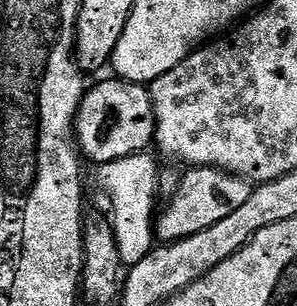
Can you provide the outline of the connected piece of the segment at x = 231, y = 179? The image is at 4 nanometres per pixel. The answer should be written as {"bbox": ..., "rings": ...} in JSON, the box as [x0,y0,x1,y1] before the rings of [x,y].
{"bbox":[156,167,251,242],"rings":[[[190,167],[181,174],[177,189],[174,190],[166,210],[156,217],[156,237],[159,242],[179,241],[188,235],[196,235],[196,231],[204,231],[220,219],[228,219],[232,211],[237,211],[250,194],[251,182],[245,177],[237,177],[234,173],[225,173],[223,169],[204,169]]]}

